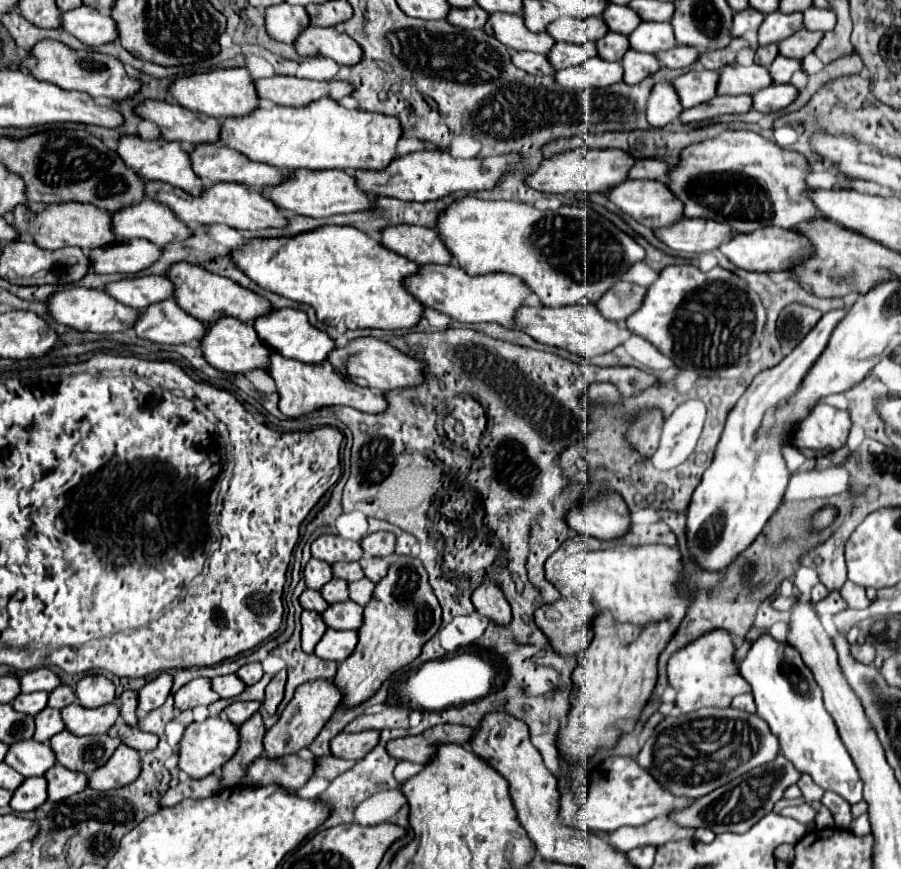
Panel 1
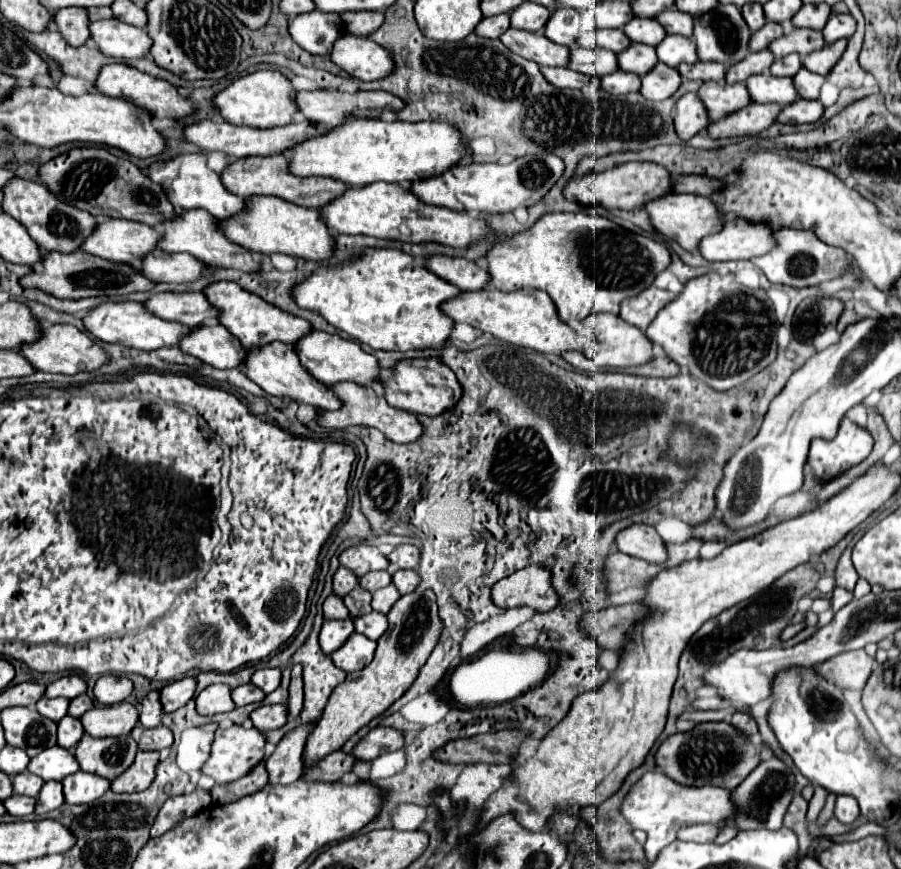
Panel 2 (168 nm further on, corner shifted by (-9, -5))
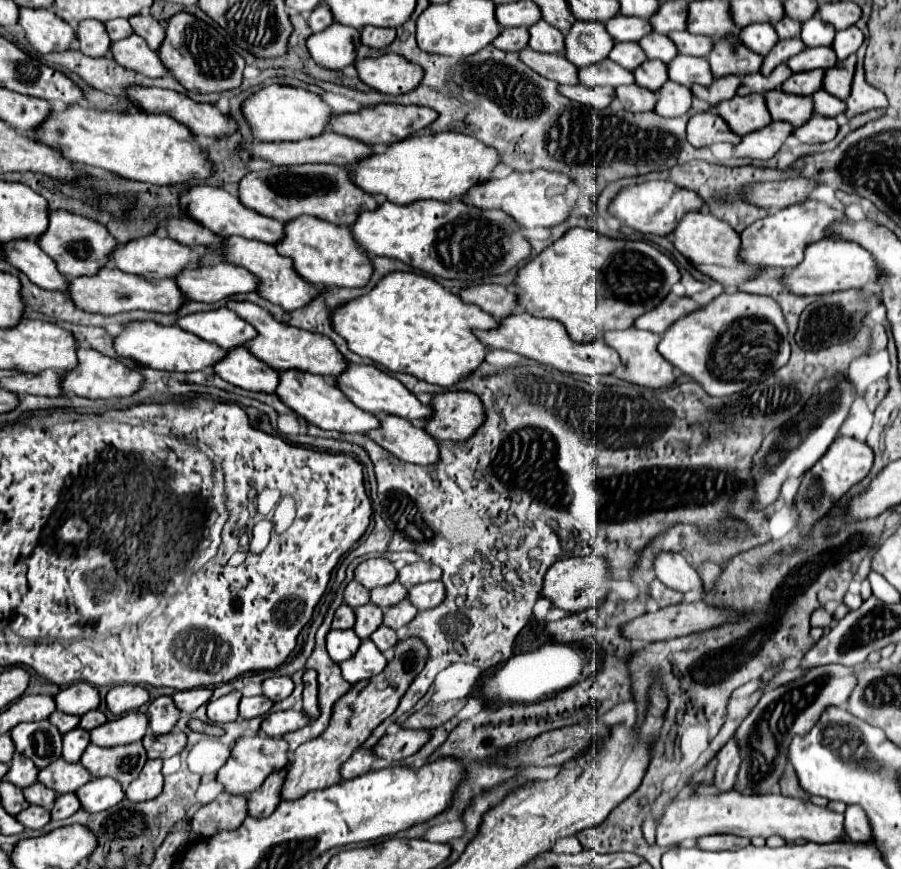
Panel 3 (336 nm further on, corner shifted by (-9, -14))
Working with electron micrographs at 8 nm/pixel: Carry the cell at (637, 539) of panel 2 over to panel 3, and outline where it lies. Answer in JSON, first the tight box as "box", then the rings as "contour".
{"box":[654,553,702,593],"contour":[[[660,553],[654,561],[656,577],[670,589],[688,593],[690,589],[700,589],[702,579],[696,569],[680,553]]]}

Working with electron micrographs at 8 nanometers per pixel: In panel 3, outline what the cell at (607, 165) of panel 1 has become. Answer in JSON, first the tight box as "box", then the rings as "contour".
{"box":[610,181,704,235],"contour":[[[648,181],[642,185],[632,185],[622,189],[610,203],[610,215],[622,219],[628,227],[644,235],[672,235],[682,215],[692,211],[702,211],[704,199],[688,189],[682,189],[670,181]]]}

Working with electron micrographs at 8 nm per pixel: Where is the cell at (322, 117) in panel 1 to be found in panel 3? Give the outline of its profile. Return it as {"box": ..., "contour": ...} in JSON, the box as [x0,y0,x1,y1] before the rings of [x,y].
{"box":[350,133,500,205],"contour":[[[434,133],[434,135],[414,135],[402,143],[394,143],[382,151],[382,155],[372,155],[362,163],[350,167],[358,187],[370,191],[372,195],[384,195],[384,199],[408,205],[414,201],[434,199],[450,201],[464,197],[474,185],[490,181],[494,167],[500,163],[500,155],[494,147],[480,143],[476,137],[462,133]]]}

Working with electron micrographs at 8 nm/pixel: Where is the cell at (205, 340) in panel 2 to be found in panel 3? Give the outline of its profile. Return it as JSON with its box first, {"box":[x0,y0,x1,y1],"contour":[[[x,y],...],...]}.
{"box":[214,347,280,393],"contour":[[[246,347],[228,351],[226,359],[214,365],[214,371],[234,387],[256,393],[276,393],[280,383],[280,373],[254,357]]]}

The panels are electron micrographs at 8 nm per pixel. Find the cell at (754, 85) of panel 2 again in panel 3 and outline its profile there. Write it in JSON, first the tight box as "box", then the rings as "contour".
{"box":[766,89,814,127],"contour":[[[774,89],[766,93],[766,101],[768,101],[768,111],[774,121],[786,121],[794,127],[804,125],[814,115],[812,97],[786,95],[782,89]]]}

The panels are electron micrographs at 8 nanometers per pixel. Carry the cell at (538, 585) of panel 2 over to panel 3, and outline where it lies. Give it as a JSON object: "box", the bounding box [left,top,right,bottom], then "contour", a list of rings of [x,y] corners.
{"box":[542,555,610,613],"contour":[[[588,555],[588,557],[570,557],[556,561],[544,579],[542,595],[550,601],[554,601],[556,607],[578,613],[588,607],[598,607],[606,595],[608,595],[608,581],[610,581],[610,567],[608,561],[600,555]]]}

